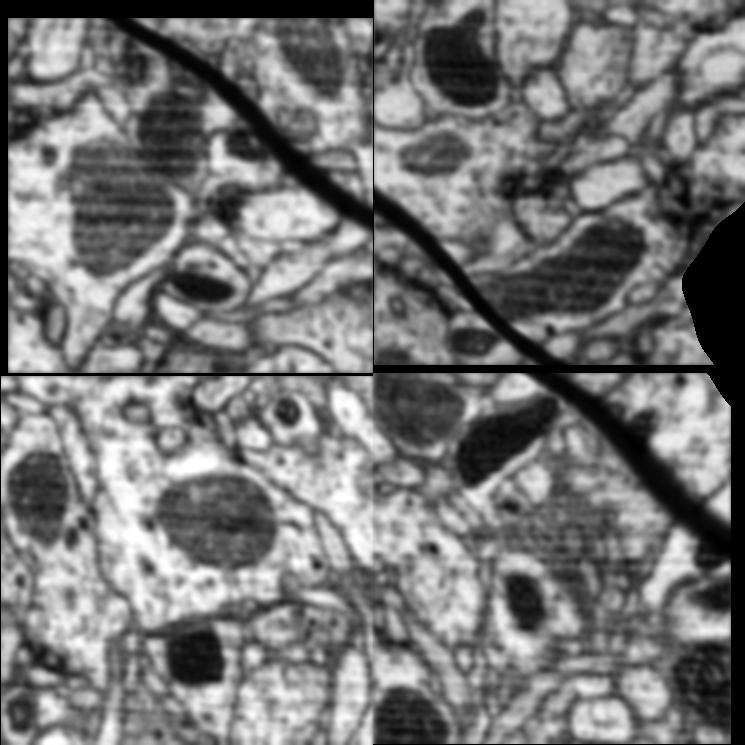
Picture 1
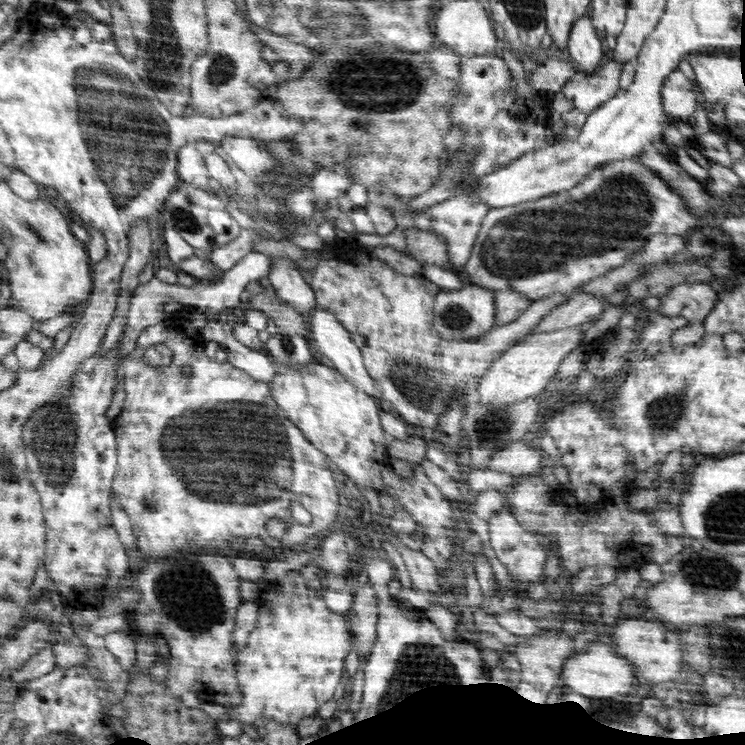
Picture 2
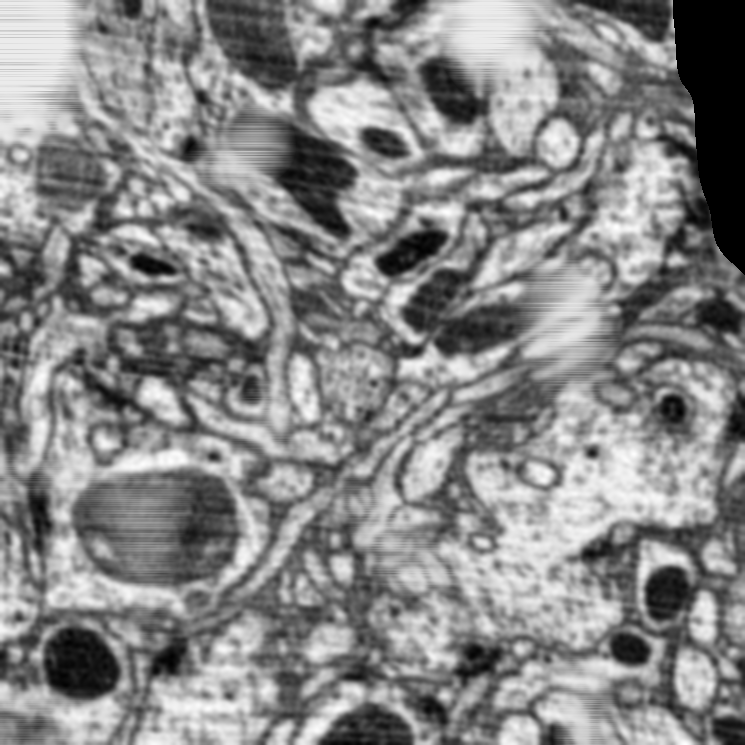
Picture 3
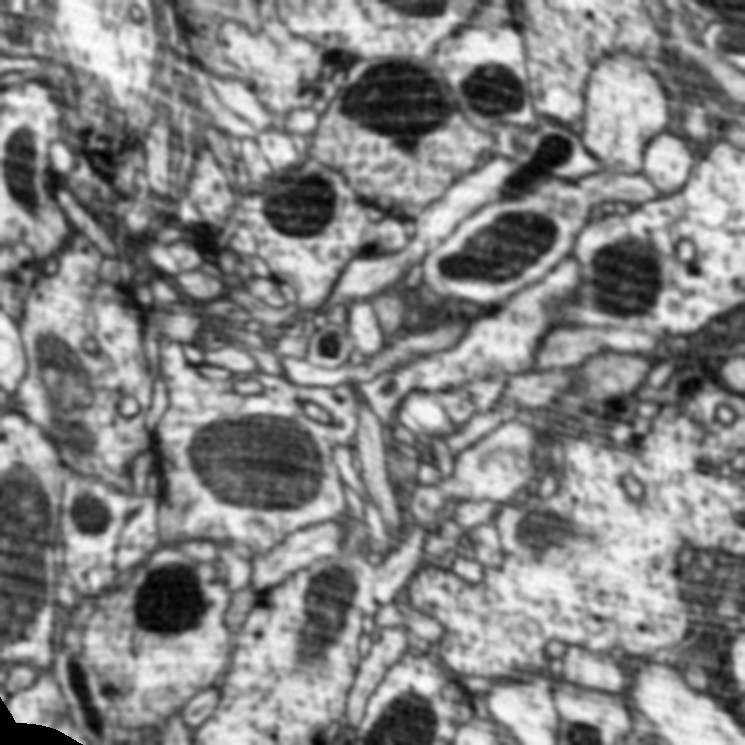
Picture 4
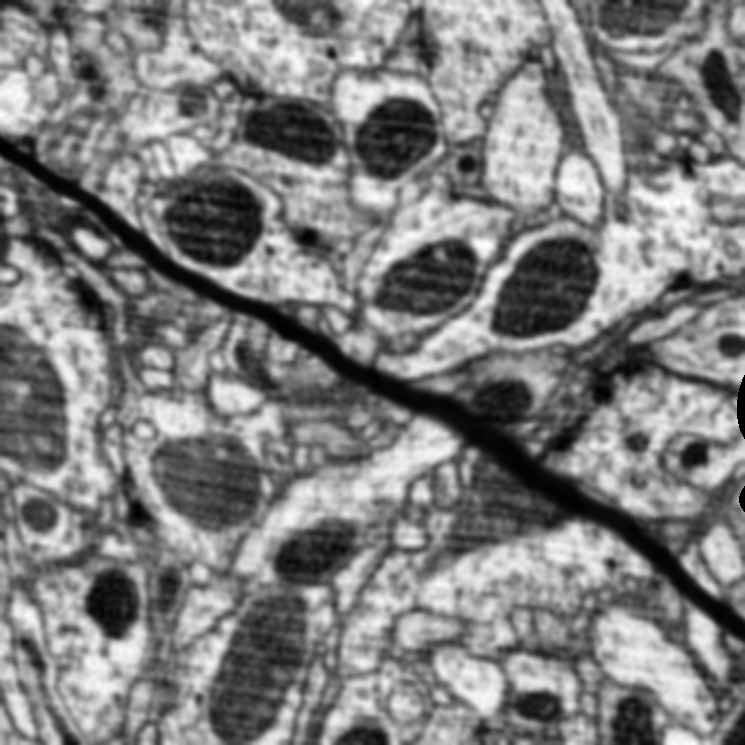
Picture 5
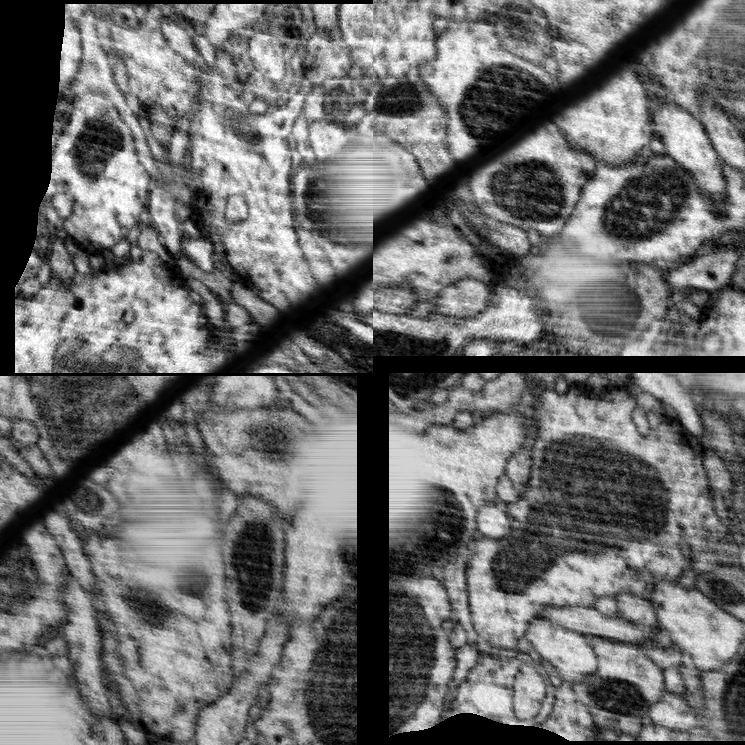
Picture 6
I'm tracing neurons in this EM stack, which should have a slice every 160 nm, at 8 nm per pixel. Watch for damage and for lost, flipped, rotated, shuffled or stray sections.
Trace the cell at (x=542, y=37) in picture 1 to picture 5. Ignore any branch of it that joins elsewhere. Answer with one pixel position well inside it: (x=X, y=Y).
(x=525, y=141)

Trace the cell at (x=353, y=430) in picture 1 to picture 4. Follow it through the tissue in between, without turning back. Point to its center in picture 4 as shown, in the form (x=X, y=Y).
(x=363, y=328)

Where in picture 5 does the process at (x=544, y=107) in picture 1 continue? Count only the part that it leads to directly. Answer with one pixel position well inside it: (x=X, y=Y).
(x=580, y=190)

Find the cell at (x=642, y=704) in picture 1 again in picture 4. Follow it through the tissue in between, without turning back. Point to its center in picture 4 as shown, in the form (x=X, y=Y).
(x=593, y=720)

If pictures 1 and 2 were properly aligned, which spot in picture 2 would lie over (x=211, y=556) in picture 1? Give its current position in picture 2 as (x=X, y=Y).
(x=221, y=488)

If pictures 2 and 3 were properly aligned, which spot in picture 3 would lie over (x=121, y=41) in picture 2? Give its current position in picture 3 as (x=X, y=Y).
(x=86, y=110)

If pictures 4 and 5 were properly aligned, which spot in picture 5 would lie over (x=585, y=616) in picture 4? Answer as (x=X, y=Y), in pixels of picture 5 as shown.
(x=562, y=574)

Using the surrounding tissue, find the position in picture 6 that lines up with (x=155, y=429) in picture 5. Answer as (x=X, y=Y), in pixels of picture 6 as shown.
(x=204, y=400)

